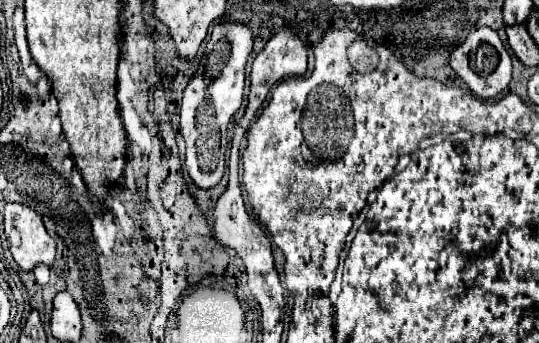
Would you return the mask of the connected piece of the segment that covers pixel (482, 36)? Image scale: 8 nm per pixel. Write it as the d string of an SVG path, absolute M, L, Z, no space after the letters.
M478 28L470 32L466 40L450 54L450 66L478 98L494 98L510 84L512 78L510 54L506 52L500 36L492 28Z

